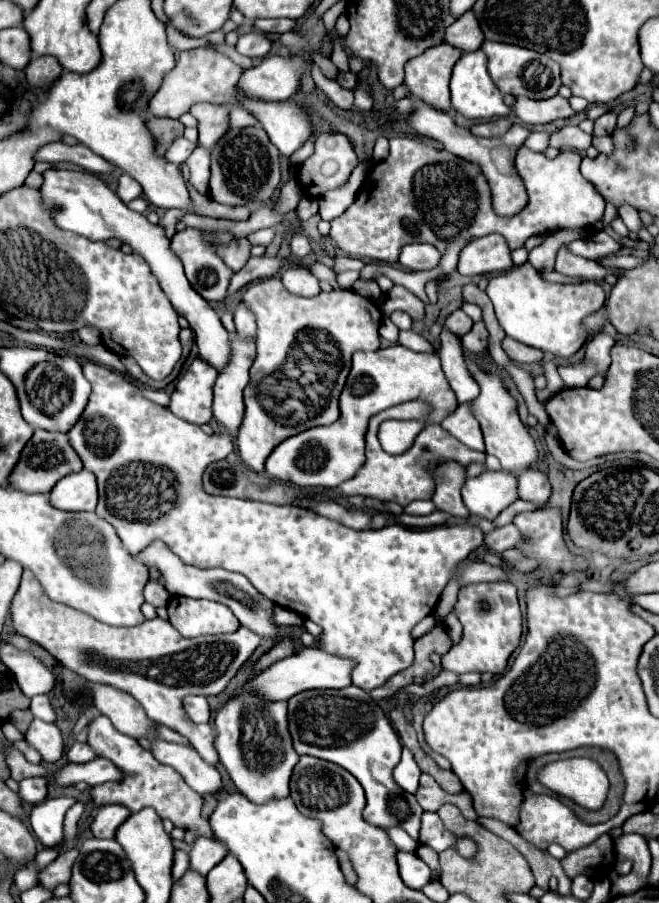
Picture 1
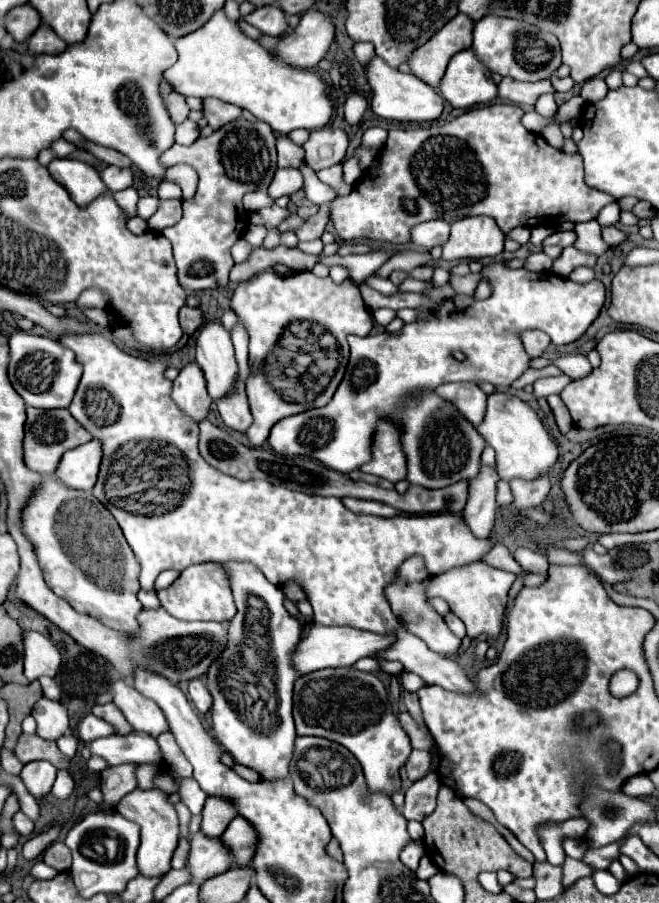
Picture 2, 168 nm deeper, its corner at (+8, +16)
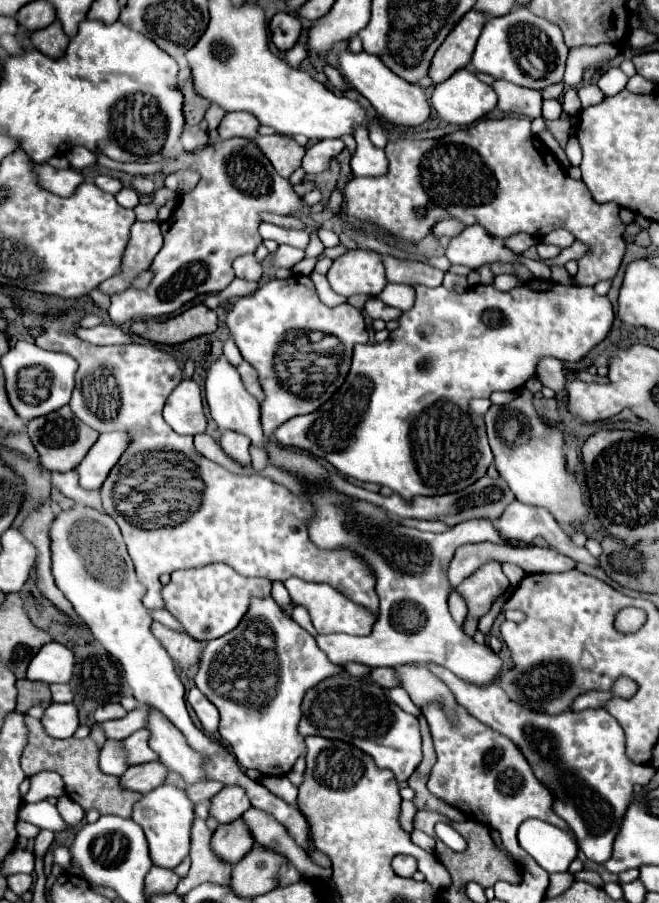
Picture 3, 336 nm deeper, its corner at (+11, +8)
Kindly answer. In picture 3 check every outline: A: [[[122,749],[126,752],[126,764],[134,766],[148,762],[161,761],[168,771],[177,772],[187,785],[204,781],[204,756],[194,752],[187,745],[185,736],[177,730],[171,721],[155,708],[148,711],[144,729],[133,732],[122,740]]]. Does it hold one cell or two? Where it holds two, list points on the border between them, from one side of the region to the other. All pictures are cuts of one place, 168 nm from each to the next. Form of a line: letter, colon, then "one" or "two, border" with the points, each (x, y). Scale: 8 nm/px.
A: two, border (143, 729), (149, 734), (147, 744), (160, 760)

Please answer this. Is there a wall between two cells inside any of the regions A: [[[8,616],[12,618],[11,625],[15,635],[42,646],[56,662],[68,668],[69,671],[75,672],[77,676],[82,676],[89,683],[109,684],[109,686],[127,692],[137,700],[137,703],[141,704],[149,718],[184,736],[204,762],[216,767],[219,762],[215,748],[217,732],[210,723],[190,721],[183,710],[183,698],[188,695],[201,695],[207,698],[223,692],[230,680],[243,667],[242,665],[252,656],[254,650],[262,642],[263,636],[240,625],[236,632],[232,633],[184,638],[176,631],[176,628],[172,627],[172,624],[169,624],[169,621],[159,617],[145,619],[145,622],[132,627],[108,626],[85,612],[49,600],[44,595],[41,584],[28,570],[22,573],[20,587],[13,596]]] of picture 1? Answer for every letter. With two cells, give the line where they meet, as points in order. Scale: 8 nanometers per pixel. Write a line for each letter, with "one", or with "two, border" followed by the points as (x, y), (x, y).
A: one

